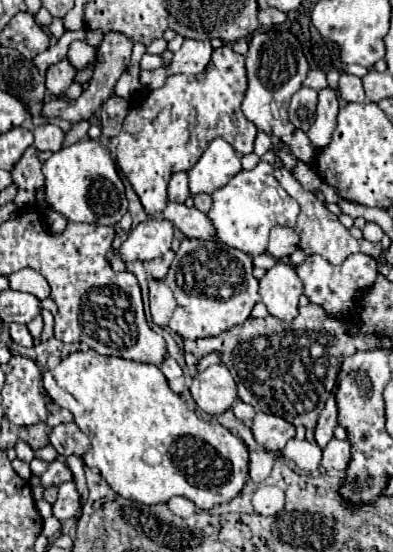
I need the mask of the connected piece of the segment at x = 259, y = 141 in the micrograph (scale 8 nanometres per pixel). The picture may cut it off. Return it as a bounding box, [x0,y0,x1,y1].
[254,131,272,157]

